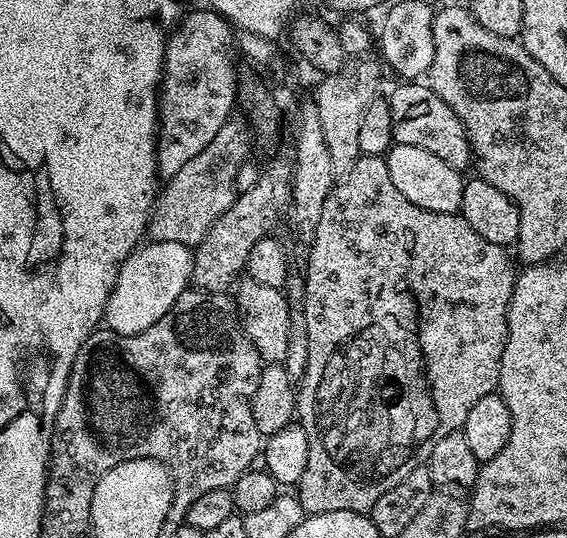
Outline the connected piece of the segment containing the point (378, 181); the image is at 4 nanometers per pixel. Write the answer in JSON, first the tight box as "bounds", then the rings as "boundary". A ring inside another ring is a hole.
{"bounds":[297,155,517,515],"boundary":[[[360,155],[347,175],[338,180],[325,197],[321,212],[321,222],[317,224],[317,237],[313,237],[307,255],[307,271],[303,280],[303,301],[301,310],[305,317],[307,344],[309,345],[309,365],[305,369],[302,386],[315,387],[307,395],[307,416],[301,419],[305,433],[309,437],[309,462],[305,473],[301,473],[297,484],[297,497],[307,515],[317,513],[337,513],[338,511],[358,511],[369,513],[377,505],[377,497],[382,497],[388,489],[393,489],[397,481],[402,481],[412,469],[424,466],[433,453],[433,445],[449,433],[462,428],[469,409],[481,401],[481,397],[496,394],[501,369],[501,353],[507,340],[507,306],[515,288],[517,267],[511,264],[508,248],[485,241],[456,213],[433,213],[413,205],[389,181],[387,161],[381,155]]]}

